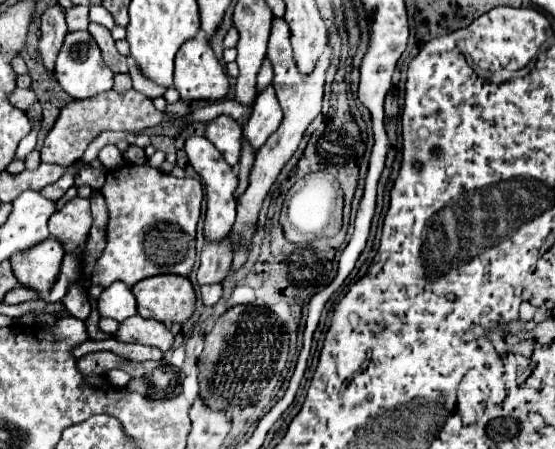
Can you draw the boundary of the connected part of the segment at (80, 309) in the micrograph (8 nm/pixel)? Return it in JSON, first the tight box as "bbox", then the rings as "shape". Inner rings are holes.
{"bbox":[63,283,91,321],"shape":[[[79,283],[71,285],[69,293],[67,293],[65,299],[63,299],[63,305],[65,305],[65,309],[69,311],[71,317],[81,319],[81,321],[85,321],[85,319],[89,317],[89,313],[91,313],[91,307],[89,307],[87,295],[85,295],[85,291],[81,289]]]}

